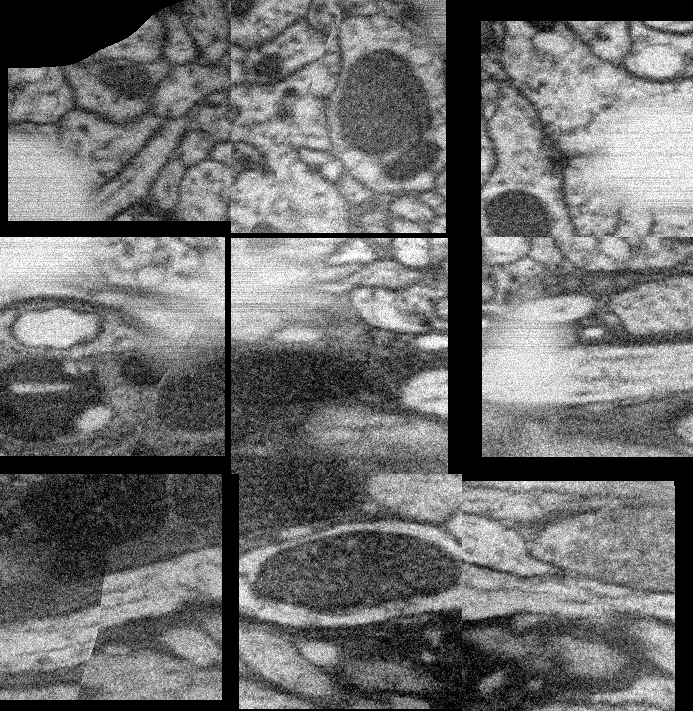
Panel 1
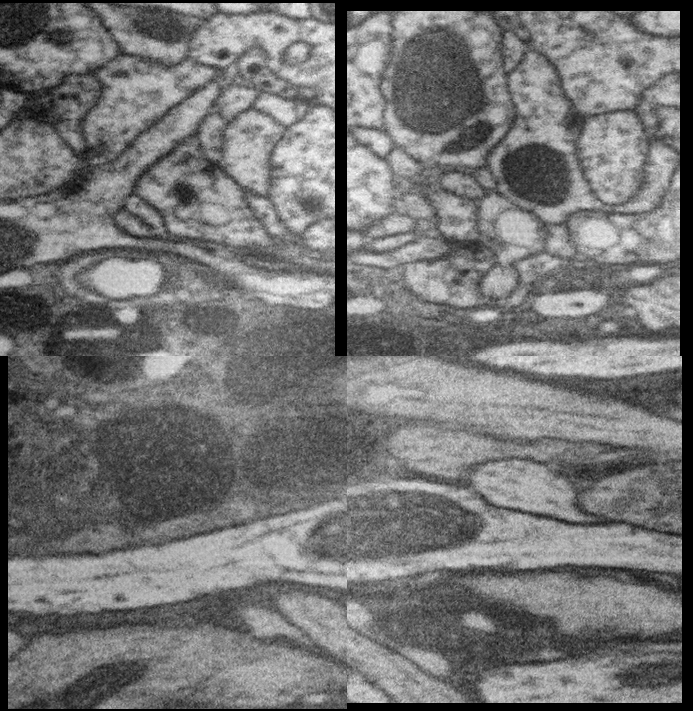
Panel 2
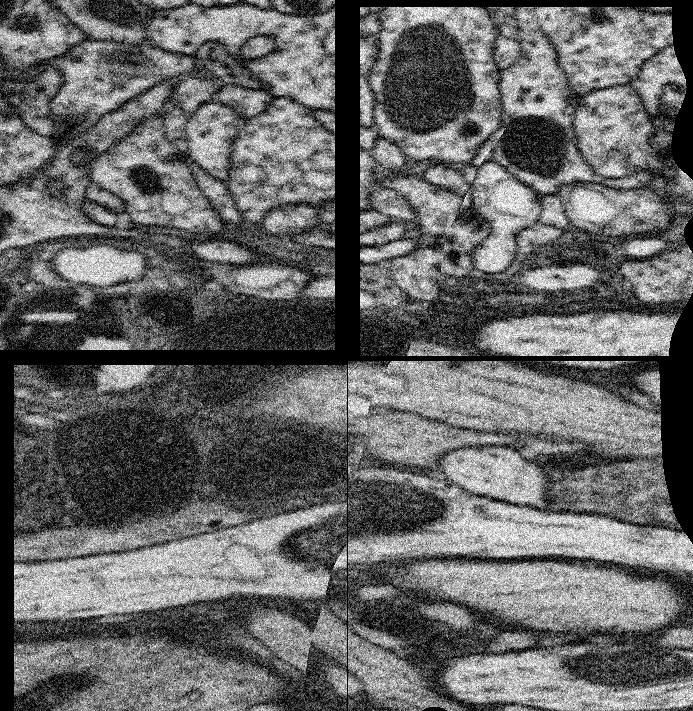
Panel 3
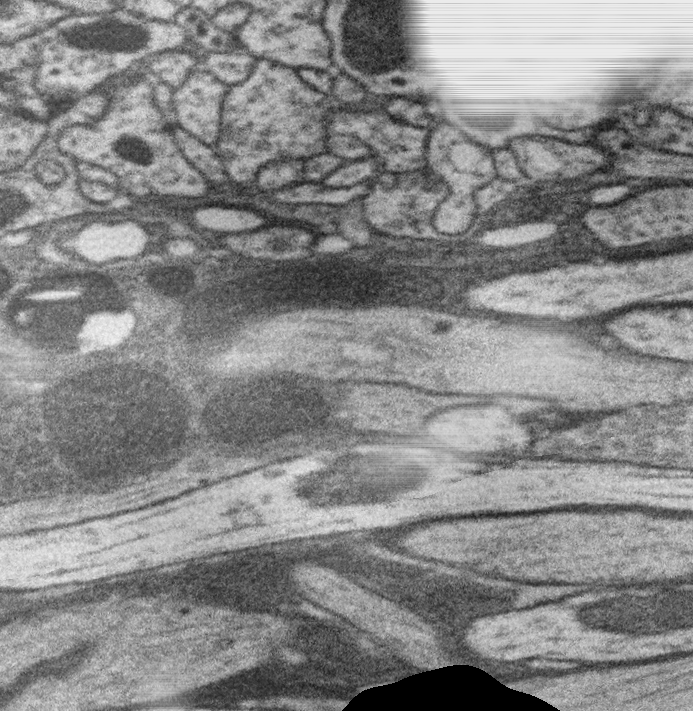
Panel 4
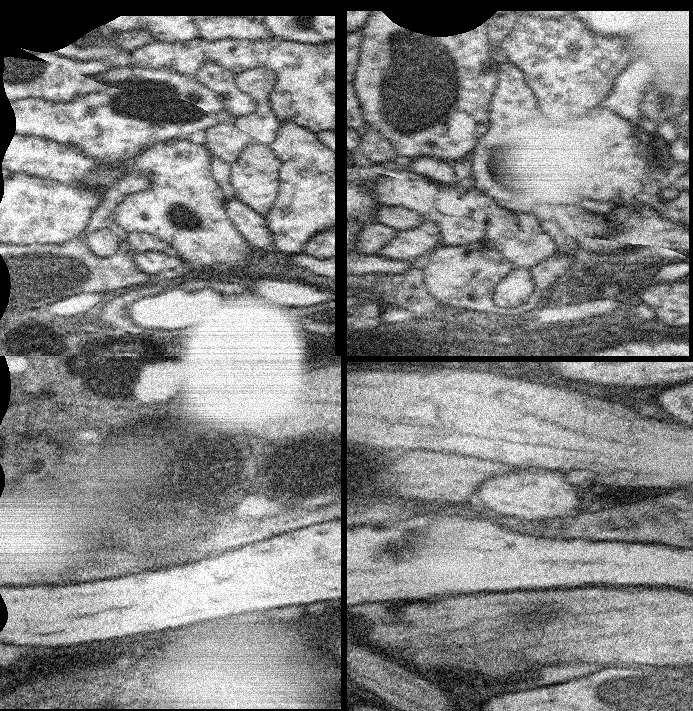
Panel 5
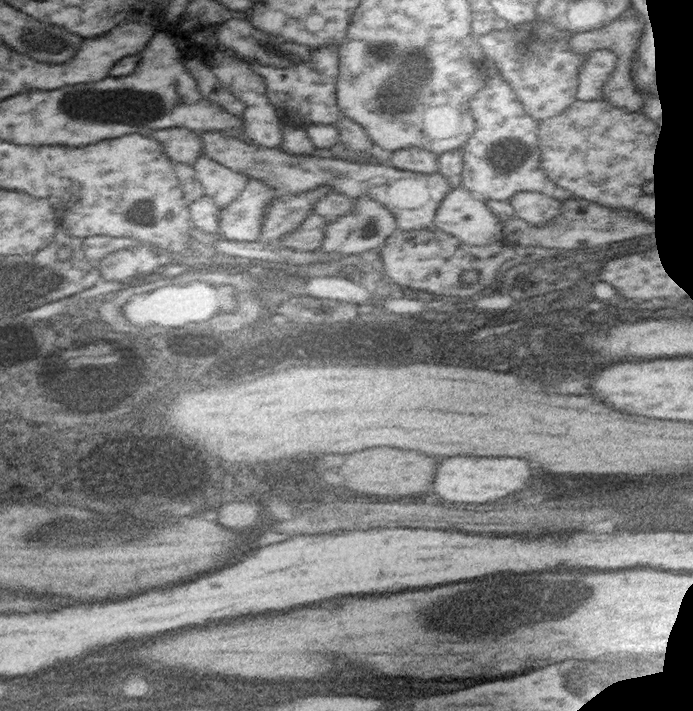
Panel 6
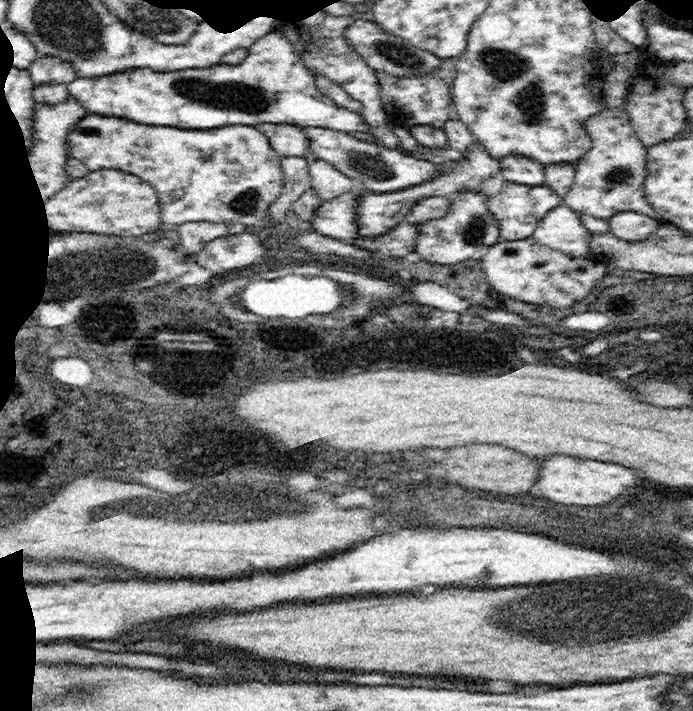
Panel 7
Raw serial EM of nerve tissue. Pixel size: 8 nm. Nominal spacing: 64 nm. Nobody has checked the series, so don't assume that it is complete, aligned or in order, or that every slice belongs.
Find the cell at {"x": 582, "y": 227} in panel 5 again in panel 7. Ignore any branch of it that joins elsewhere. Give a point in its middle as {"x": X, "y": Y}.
{"x": 628, "y": 226}

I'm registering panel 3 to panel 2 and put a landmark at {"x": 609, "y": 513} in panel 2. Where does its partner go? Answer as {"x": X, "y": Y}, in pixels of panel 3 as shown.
{"x": 586, "y": 504}

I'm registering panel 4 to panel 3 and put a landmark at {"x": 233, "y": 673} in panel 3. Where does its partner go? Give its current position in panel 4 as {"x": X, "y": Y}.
{"x": 263, "y": 618}

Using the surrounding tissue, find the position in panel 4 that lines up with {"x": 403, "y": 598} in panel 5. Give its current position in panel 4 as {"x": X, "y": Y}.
{"x": 372, "y": 526}

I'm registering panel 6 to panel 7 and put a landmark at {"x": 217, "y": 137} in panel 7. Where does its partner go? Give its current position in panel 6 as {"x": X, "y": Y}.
{"x": 108, "y": 150}

